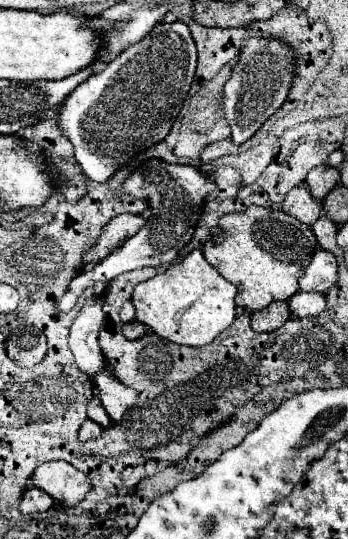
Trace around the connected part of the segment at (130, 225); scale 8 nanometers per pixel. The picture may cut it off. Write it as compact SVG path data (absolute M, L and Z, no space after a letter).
M121 214L121 216L115 216L111 220L111 224L107 224L103 228L103 234L99 236L95 248L85 252L83 262L85 264L91 262L91 266L95 266L99 260L103 260L107 254L119 250L131 236L135 236L143 228L145 222L147 220L143 216L139 216L139 214Z

